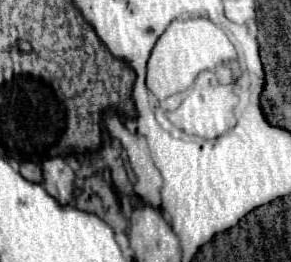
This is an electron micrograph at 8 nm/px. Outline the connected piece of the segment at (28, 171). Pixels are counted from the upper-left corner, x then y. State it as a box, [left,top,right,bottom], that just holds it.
[19,161,41,183]

